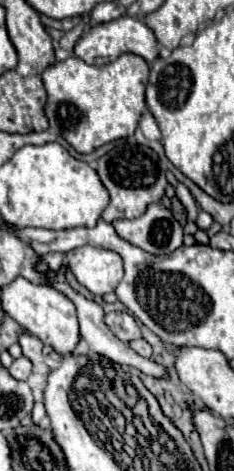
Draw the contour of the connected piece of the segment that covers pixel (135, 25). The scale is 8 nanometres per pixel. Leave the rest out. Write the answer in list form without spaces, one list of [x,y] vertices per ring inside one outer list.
[[[121,16],[117,20],[105,22],[105,24],[93,24],[77,42],[73,48],[75,56],[81,58],[87,64],[95,64],[95,66],[103,66],[113,62],[117,56],[121,56],[123,52],[131,52],[137,54],[141,58],[145,58],[147,62],[153,62],[157,58],[157,42],[155,42],[155,34],[151,34],[151,30],[137,18],[131,16]]]

